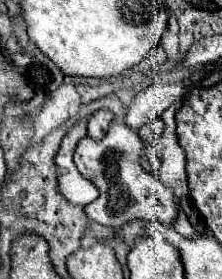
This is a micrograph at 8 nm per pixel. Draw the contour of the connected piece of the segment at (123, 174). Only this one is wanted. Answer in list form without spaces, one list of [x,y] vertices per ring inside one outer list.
[[[113,122],[109,126],[109,132],[103,140],[95,142],[91,138],[83,138],[77,144],[75,152],[75,164],[79,172],[91,180],[99,188],[99,198],[85,206],[85,214],[91,222],[97,222],[101,226],[109,226],[113,230],[123,228],[129,220],[157,220],[165,226],[173,226],[177,220],[177,202],[171,186],[165,186],[155,172],[149,172],[141,166],[141,156],[147,156],[151,162],[151,168],[157,170],[161,166],[161,156],[153,152],[153,146],[147,146],[147,142],[129,126]]]

